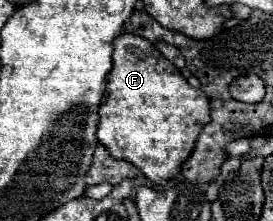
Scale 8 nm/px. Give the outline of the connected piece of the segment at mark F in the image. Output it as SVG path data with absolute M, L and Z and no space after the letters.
M137 35L115 39L113 71L99 109L97 139L115 159L131 161L143 175L161 185L171 181L191 157L201 129L211 121L211 105L201 89L193 89L177 67L151 41Z

